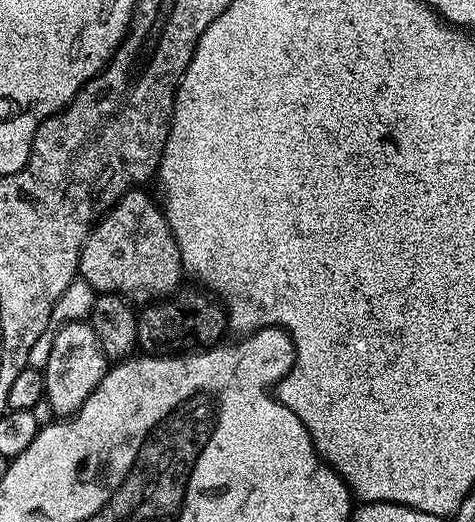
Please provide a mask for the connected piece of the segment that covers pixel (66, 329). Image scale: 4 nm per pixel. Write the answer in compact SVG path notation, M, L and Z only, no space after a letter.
M91 321L66 322L56 330L54 348L50 348L50 360L43 368L44 398L46 406L56 416L71 416L80 409L82 403L98 388L104 374L110 368L109 359L105 358L98 344L98 336L94 336Z

